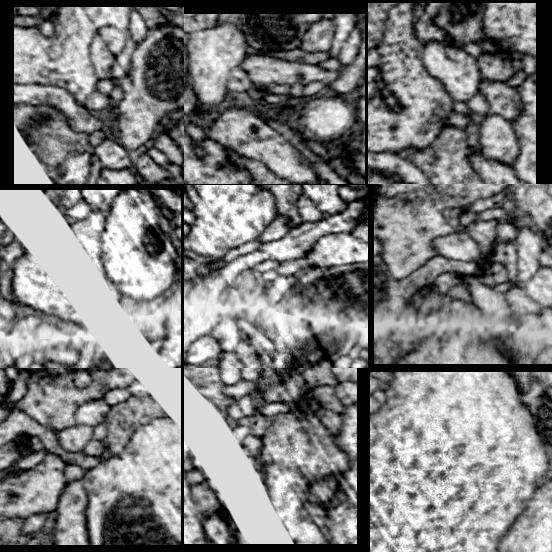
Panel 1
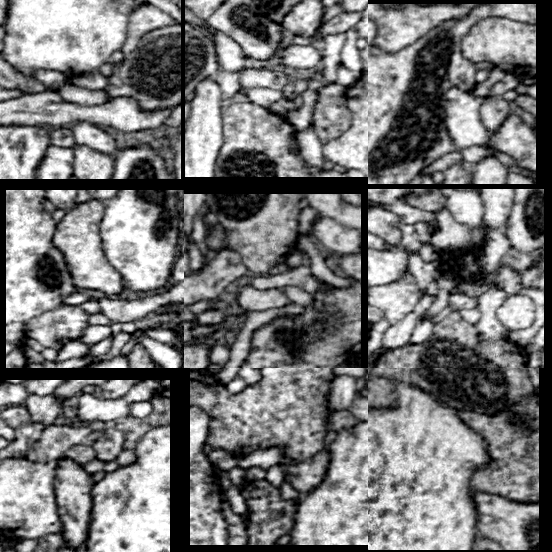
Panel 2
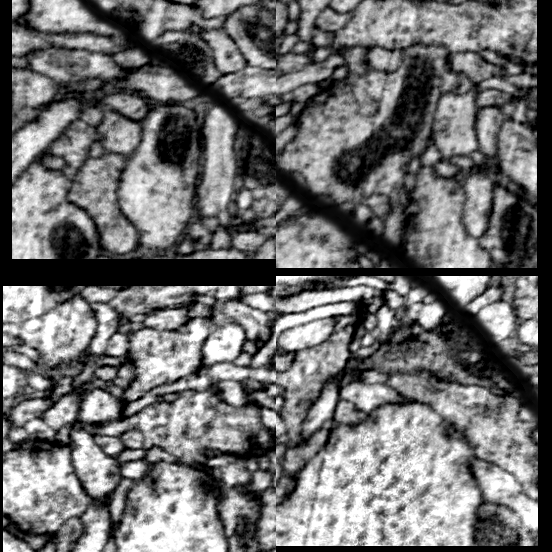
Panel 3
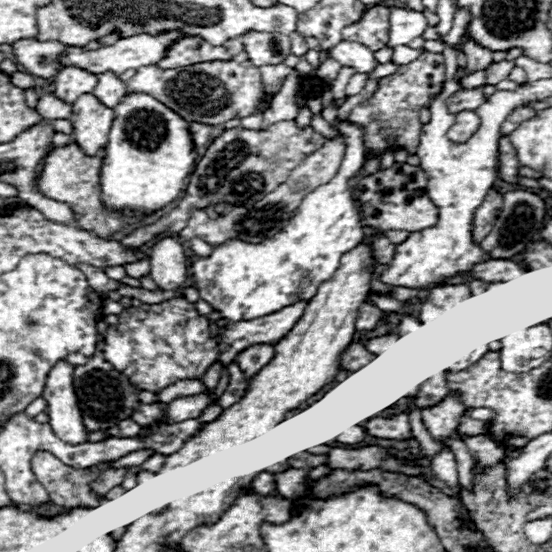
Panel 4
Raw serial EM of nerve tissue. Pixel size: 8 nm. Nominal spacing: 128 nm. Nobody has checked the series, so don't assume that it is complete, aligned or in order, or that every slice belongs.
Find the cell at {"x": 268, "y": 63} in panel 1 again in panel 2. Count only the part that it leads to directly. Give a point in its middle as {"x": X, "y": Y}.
{"x": 297, "y": 56}

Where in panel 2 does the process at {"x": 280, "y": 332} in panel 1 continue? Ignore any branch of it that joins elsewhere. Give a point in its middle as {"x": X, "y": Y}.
{"x": 288, "y": 359}

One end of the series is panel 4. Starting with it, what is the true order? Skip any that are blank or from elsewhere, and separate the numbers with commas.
4, 3, 2, 1

